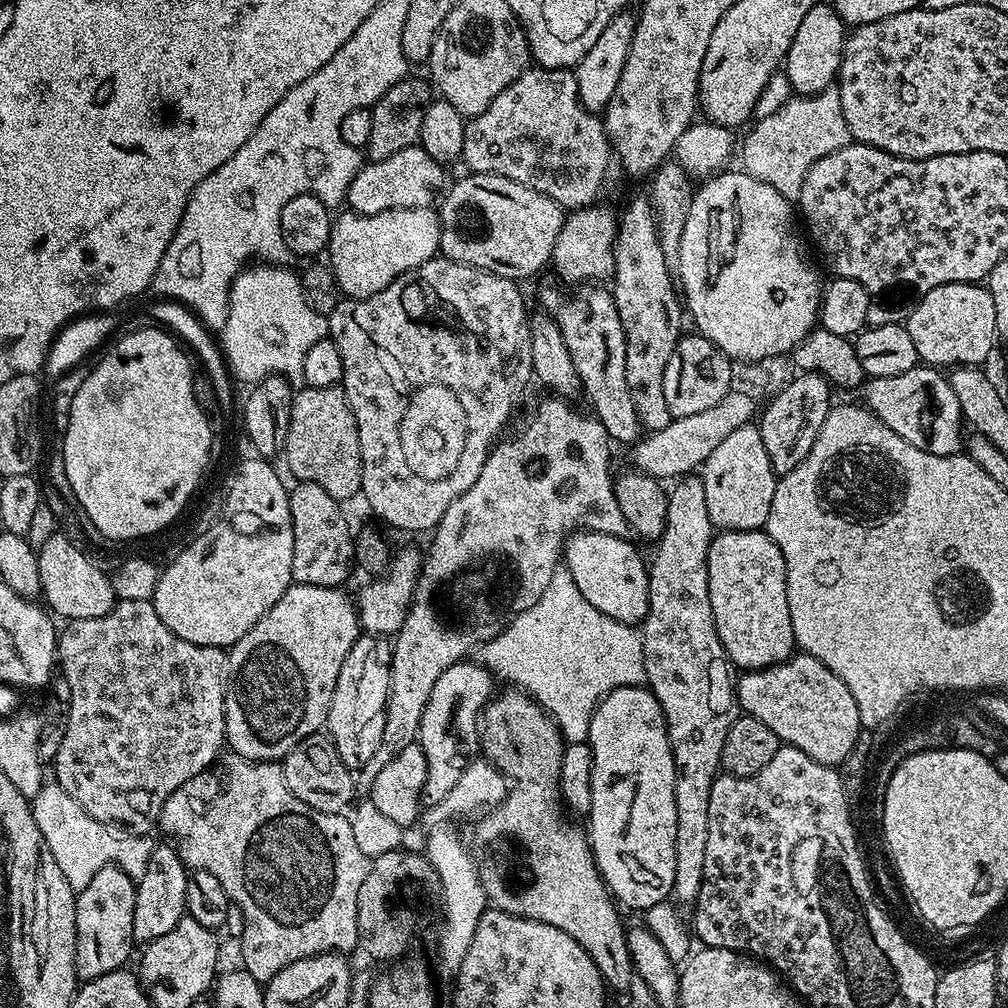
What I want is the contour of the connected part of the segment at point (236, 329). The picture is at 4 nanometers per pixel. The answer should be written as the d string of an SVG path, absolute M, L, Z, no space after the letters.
M267 262L259 266L245 267L236 275L228 299L228 313L224 327L219 329L218 344L226 361L226 367L233 377L245 380L248 386L267 376L284 376L293 385L304 384L302 362L306 351L320 340L327 337L328 319L318 314L308 302L300 285L299 275L291 272L288 266L273 266Z

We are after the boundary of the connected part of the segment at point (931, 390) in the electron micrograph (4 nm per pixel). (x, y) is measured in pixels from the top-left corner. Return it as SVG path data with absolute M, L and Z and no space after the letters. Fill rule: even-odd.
M917 366L906 370L906 374L873 376L863 385L863 392L863 407L890 426L898 438L930 454L954 456L961 451L960 428L964 424L964 415L943 371L932 366Z

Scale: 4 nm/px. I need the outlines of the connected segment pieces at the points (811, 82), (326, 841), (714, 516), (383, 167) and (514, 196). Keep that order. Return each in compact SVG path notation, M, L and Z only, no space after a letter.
M817 2L810 6L810 10L806 10L802 23L790 42L790 50L782 61L782 71L788 76L793 93L812 96L833 85L844 57L845 39L844 19L836 13L831 3Z
M235 754L226 756L217 759L216 763L202 774L194 774L190 782L182 782L182 786L178 786L178 790L174 790L170 798L166 798L160 811L158 828L159 831L162 830L169 836L165 837L174 845L184 865L197 872L214 874L214 878L222 882L222 890L226 890L229 901L237 904L242 910L246 918L246 926L242 938L238 941L238 948L240 948L241 958L244 959L243 971L250 973L263 986L270 978L274 978L274 974L278 974L278 970L286 970L290 962L298 962L302 958L310 958L323 952L351 953L351 948L355 949L360 942L358 938L358 890L363 880L366 879L370 863L370 857L362 854L361 848L354 839L351 819L338 812L319 812L306 806L302 798L294 798L294 794L290 794L290 786L286 786L283 763L271 760L247 760Z
M755 423L743 424L738 430L726 434L722 443L710 453L710 458L706 458L699 477L706 490L706 510L713 529L755 532L767 525L778 475Z
M413 146L398 150L398 154L390 154L390 158L374 160L361 167L354 182L350 182L347 207L362 216L382 214L382 210L395 208L427 208L437 203L445 187L444 172L445 165L430 158L430 154L426 154L422 147Z
M464 174L464 177L452 189L450 188L443 193L438 204L439 255L443 259L469 264L471 268L485 268L488 272L517 282L524 282L527 276L549 267L554 254L554 242L558 242L558 234L562 230L566 215L565 209L561 208L558 202L554 202L554 198L546 198L546 194L530 190L530 186L522 186L510 178L501 176Z

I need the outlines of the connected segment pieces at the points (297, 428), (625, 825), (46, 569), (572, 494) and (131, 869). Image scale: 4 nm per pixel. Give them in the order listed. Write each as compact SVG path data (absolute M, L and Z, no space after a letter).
M304 386L293 395L282 460L288 463L297 481L322 486L330 498L347 502L351 496L361 495L362 458L358 446L358 426L343 387Z
M637 686L634 688L619 688L608 693L600 701L600 705L597 706L590 718L590 730L586 742L590 746L592 761L594 762L594 770L592 771L592 808L588 811L586 817L586 831L590 837L592 856L596 859L600 877L608 885L609 892L625 909L627 909L626 907L640 908L640 910L650 909L656 903L667 901L672 896L672 887L674 886L674 830L676 829L676 815L674 814L676 767L674 766L674 754L670 746L662 706L658 702L658 698L654 698L652 689L647 686Z
M57 534L42 542L36 553L43 603L57 617L64 616L65 621L78 618L102 618L102 614L106 614L116 604L117 598L112 589L109 573L107 571L104 573L87 556L88 554L85 549L77 548L63 534Z
M559 398L547 399L525 418L524 425L508 441L505 439L493 447L482 466L482 474L478 474L478 482L474 482L474 486L470 486L470 490L466 490L452 503L450 510L446 510L446 514L442 514L442 518L431 533L432 545L428 548L428 556L426 552L423 557L420 577L416 580L416 593L412 595L412 605L409 606L408 612L404 616L404 625L401 626L399 632L395 633L392 644L392 662L388 670L390 686L388 687L388 705L386 706L386 726L382 726L382 742L378 742L378 750L374 750L370 762L366 762L366 766L358 769L358 784L359 787L361 784L364 790L371 789L374 778L378 778L379 772L395 756L402 754L402 750L406 750L406 746L417 743L422 722L422 710L426 710L426 702L430 702L430 690L434 690L438 677L445 670L450 670L450 666L461 663L467 657L464 655L468 651L469 655L477 646L494 639L507 624L511 624L515 616L522 614L522 610L530 610L530 606L534 606L534 602L538 602L538 598L542 598L542 590L546 590L546 586L550 586L550 578L558 566L558 561L561 559L569 537L581 530L601 532L611 536L627 537L629 535L630 529L622 514L622 506L618 506L613 473L608 473L610 439L606 434L606 426L602 426L602 422L598 422L595 415L589 414L587 411L585 411L586 413L579 412L576 406L569 401Z
M44 783L42 790L30 803L45 849L54 858L54 862L58 862L58 870L66 874L66 882L70 882L73 892L79 894L86 890L86 886L90 886L90 878L94 878L94 874L98 874L98 870L107 864L116 865L133 878L139 878L146 870L149 841L143 836L117 835L115 831L105 831L94 822L94 818L90 818L90 814L76 806L74 798L70 798L70 794L66 794L60 784Z

